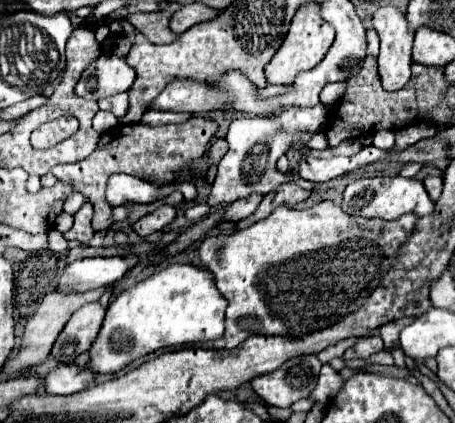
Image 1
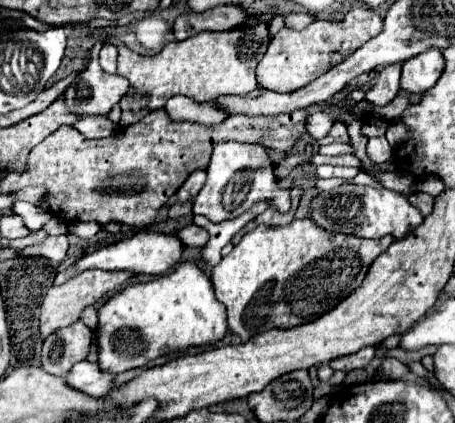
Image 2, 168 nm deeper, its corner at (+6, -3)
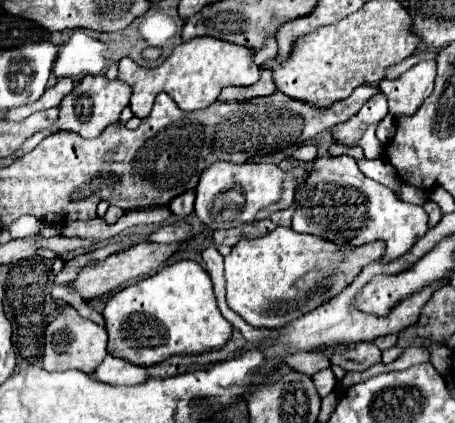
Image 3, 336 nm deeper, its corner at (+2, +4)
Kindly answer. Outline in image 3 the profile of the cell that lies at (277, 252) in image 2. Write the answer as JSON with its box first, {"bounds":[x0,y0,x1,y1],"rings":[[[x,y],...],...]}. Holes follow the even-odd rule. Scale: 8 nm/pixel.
{"bounds":[225,226,383,328],"rings":[[[283,226],[261,238],[241,238],[231,254],[225,256],[227,304],[253,328],[283,328],[291,320],[341,294],[341,290],[347,288],[367,264],[379,260],[383,252],[383,240],[351,248],[349,244],[333,244]]]}

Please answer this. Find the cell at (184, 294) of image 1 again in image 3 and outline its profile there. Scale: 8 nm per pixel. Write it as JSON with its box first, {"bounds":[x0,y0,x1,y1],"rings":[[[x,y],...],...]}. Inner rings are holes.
{"bounds":[103,260,233,366],"rings":[[[179,260],[155,276],[115,292],[105,304],[103,318],[109,334],[109,354],[137,366],[153,366],[173,354],[217,350],[233,332],[217,306],[209,274],[193,260]]]}

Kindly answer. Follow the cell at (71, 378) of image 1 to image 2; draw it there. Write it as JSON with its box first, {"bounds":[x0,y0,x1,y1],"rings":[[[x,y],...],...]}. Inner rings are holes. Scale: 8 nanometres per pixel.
{"bounds":[65,361,117,397],"rings":[[[91,361],[77,363],[65,379],[71,387],[75,387],[77,391],[83,391],[91,397],[105,397],[109,391],[113,391],[117,387],[115,377],[101,371],[99,363],[91,363]]]}

